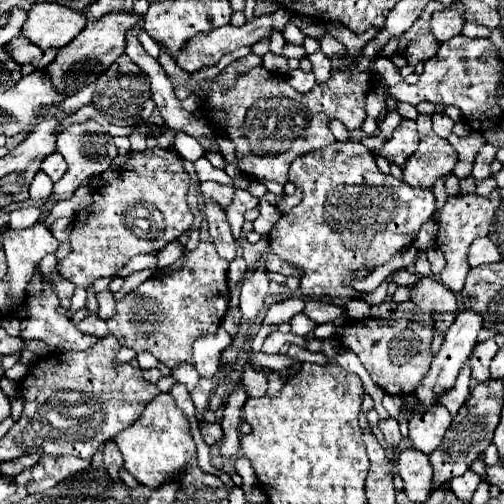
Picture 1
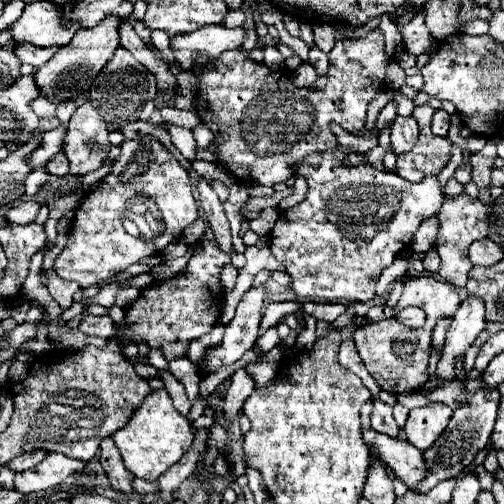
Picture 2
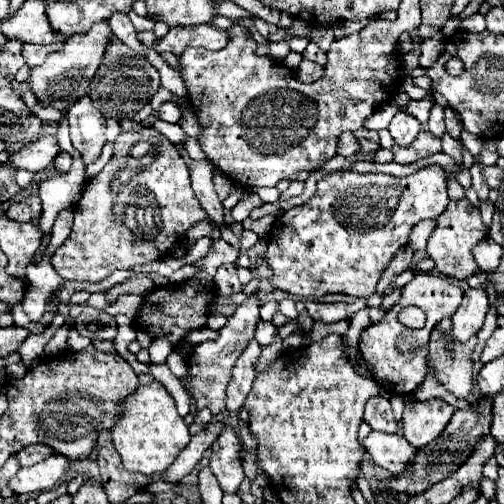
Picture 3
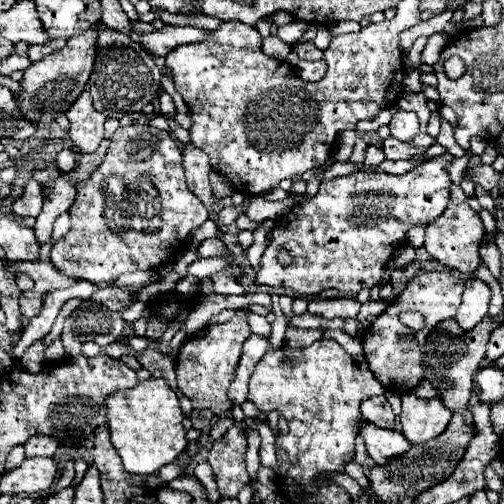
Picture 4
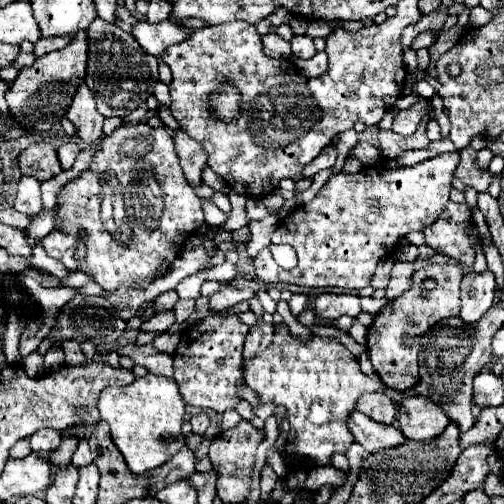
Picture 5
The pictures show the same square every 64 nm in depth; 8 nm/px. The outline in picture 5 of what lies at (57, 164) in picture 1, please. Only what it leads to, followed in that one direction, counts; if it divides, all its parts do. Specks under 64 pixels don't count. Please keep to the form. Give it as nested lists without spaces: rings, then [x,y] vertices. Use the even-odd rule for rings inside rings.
[[[66,142],[66,144],[62,144],[58,148],[58,160],[60,160],[62,170],[70,170],[72,168],[78,152],[80,152],[80,148],[76,144],[72,144],[72,142]]]

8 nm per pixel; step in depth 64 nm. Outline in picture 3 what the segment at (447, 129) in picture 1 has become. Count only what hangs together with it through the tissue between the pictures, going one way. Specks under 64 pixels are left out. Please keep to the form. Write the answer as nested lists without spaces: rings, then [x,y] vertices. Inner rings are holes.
[[[434,104],[428,126],[430,126],[430,132],[432,132],[434,136],[442,136],[442,134],[446,132],[446,126],[444,126],[444,108],[442,108],[442,106]]]

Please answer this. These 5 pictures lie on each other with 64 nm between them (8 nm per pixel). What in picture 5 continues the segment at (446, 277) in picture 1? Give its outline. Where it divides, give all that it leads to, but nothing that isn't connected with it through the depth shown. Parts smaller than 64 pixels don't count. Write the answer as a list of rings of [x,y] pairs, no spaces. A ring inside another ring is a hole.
[[[448,202],[442,216],[434,224],[424,228],[426,244],[438,254],[456,260],[462,266],[474,264],[476,250],[470,236],[476,232],[478,230],[474,226],[474,218],[466,202],[464,204]]]

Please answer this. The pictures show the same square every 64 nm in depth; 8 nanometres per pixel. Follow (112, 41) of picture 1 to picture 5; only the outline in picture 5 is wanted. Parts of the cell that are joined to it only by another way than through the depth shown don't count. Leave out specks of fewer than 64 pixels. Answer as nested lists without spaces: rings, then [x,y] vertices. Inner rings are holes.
[[[78,32],[72,42],[56,52],[50,52],[42,58],[36,58],[36,62],[28,68],[22,68],[18,78],[12,82],[12,90],[8,90],[6,100],[10,106],[12,116],[24,124],[24,128],[30,134],[48,132],[54,124],[64,118],[64,112],[68,112],[72,104],[72,96],[76,94],[78,84],[84,80],[84,72],[88,64],[88,36],[86,32]]]

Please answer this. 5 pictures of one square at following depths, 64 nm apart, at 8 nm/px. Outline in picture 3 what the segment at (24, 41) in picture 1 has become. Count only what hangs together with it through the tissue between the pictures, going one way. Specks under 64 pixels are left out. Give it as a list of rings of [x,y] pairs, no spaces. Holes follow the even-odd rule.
[[[24,44],[24,46],[22,46],[22,56],[24,56],[24,60],[26,60],[28,66],[40,66],[50,52],[56,52],[56,50],[60,50],[60,48],[62,48],[62,44],[50,44],[50,46]]]

